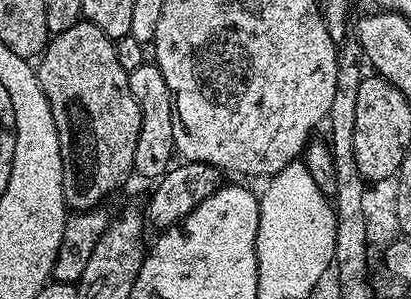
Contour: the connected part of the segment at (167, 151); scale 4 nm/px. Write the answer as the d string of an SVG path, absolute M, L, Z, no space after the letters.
M140 65L129 73L131 95L139 103L141 122L139 123L139 143L135 143L133 173L141 177L160 179L169 172L175 161L175 114L173 112L173 93L163 79L163 71L157 65Z

